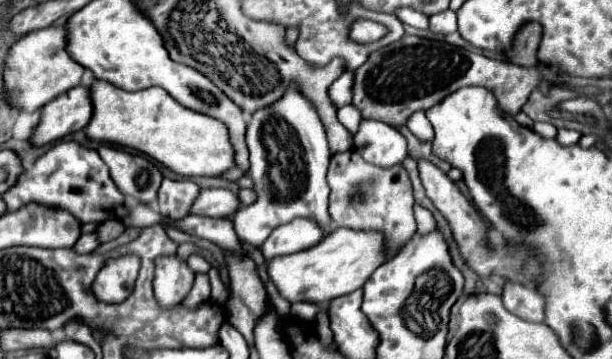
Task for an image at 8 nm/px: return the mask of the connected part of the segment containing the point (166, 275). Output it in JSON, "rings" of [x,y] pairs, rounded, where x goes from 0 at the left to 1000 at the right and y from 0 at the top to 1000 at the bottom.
{"rings":[[[263,716],[253,749],[253,833],[263,855],[283,855],[296,844],[312,794],[315,794],[315,760],[309,760],[309,744],[292,716]]]}

